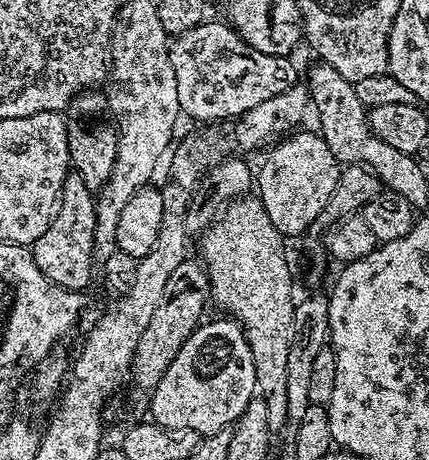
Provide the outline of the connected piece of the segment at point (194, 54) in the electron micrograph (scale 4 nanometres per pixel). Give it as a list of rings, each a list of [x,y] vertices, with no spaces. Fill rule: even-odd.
[[[202,22],[196,24],[191,30],[172,37],[169,52],[171,67],[175,70],[176,89],[178,91],[179,106],[182,113],[190,116],[195,122],[224,122],[230,118],[238,118],[252,107],[258,106],[267,98],[283,92],[294,83],[293,60],[288,56],[272,56],[259,54],[241,37],[228,23],[209,24]]]

